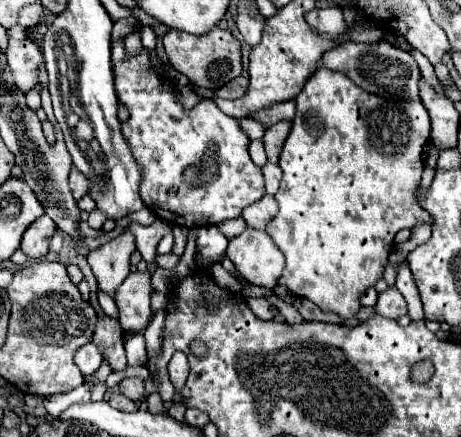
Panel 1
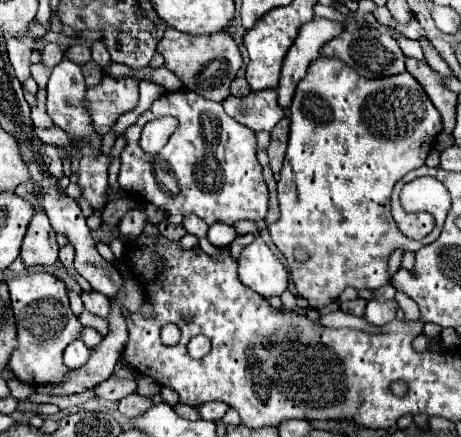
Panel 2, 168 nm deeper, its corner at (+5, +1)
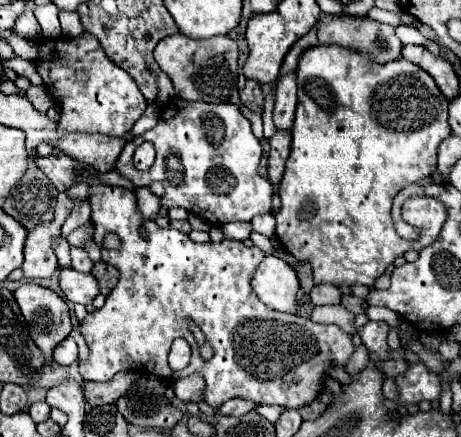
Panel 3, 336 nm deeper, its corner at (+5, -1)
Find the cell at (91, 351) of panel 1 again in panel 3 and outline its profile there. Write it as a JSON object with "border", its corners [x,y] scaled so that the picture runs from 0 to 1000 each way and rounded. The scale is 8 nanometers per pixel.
{"border":[[[148,769],[148,773],[139,778],[139,787],[126,787],[126,792],[121,792],[117,824],[121,824],[126,833],[134,833],[134,838],[152,838],[152,833],[161,833],[161,828],[169,824],[169,792],[165,792],[165,783],[161,783],[156,769]]]}

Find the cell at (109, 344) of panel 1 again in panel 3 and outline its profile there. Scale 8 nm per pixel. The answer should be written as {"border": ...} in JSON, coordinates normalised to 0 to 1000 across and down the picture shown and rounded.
{"border":[[[134,613],[130,622],[130,659],[139,677],[161,696],[200,696],[200,686],[217,673],[213,645],[200,627],[165,622],[161,613]]]}

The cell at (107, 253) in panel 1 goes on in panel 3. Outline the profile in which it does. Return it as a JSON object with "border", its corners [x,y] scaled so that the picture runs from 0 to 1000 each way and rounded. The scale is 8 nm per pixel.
{"border":[[[321,430],[295,435],[295,453],[299,453],[299,485],[304,485],[308,503],[334,503],[343,494],[347,453],[334,449]]]}

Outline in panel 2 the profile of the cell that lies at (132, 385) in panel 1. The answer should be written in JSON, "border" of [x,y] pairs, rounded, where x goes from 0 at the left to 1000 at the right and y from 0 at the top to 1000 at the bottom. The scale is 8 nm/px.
{"border":[[[239,860],[230,874],[221,874],[217,883],[204,888],[204,902],[213,911],[239,915],[239,920],[256,920],[269,906],[295,897],[295,865],[256,865],[256,860]]]}

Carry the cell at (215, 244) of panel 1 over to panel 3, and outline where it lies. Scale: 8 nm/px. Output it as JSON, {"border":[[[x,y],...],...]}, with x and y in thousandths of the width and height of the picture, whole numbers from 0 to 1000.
{"border":[[[503,508],[503,513],[482,517],[486,545],[499,545],[499,549],[534,549],[542,531],[547,531],[542,508]]]}

